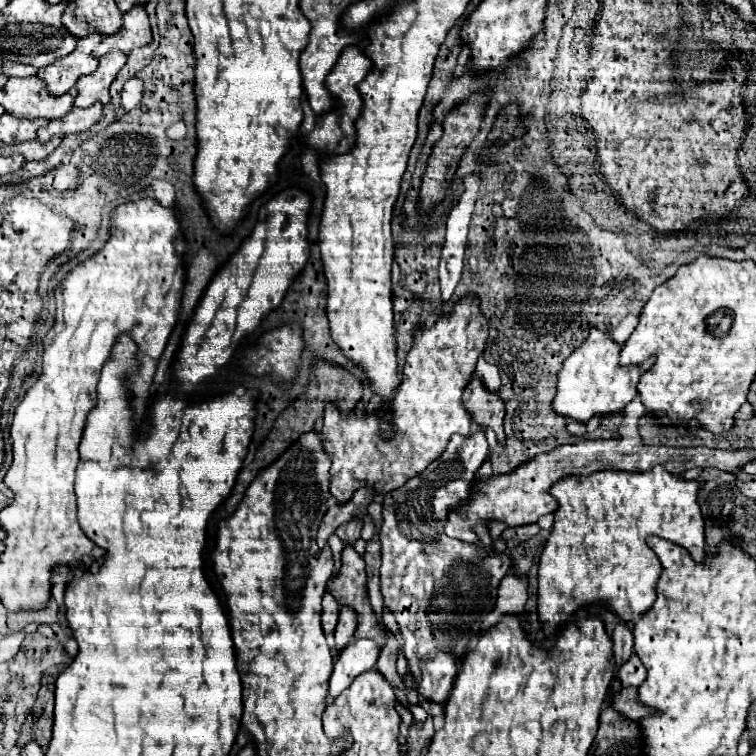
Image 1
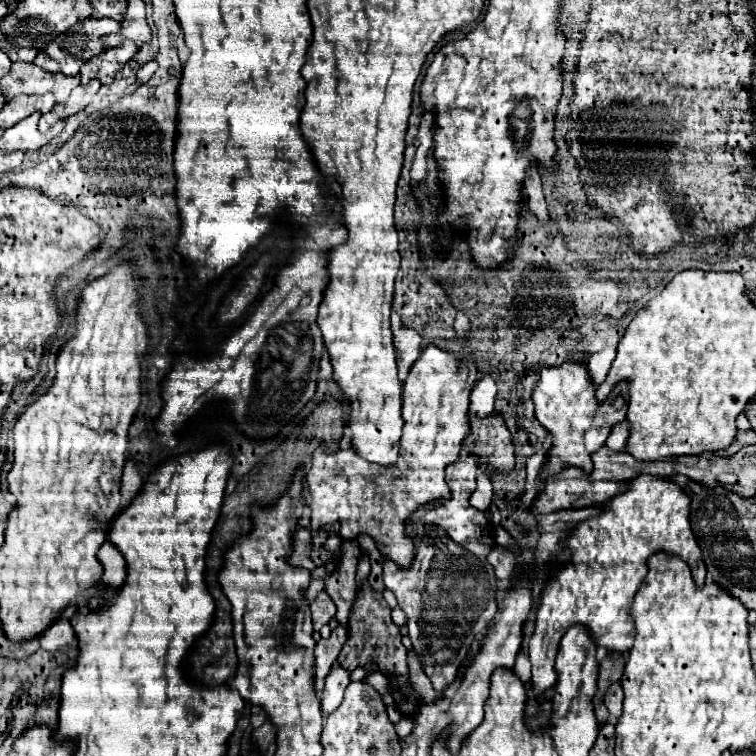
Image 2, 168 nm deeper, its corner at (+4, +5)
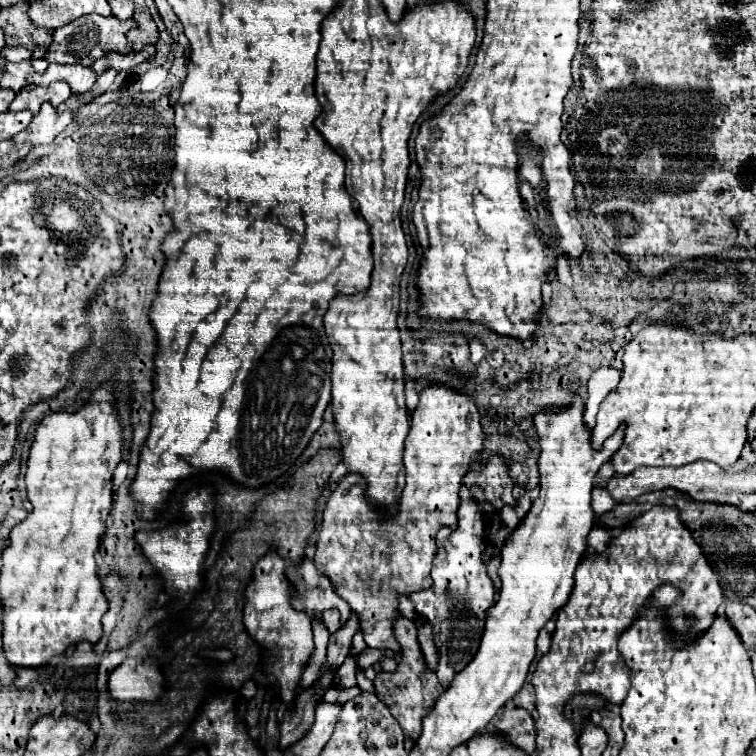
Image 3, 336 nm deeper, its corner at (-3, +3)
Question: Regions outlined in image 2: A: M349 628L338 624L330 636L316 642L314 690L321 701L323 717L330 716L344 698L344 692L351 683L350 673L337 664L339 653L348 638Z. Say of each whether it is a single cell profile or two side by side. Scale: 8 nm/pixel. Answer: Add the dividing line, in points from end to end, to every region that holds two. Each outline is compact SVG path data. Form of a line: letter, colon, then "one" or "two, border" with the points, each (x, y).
A: two, border (336, 663), (329, 670), (324, 679), (323, 689), (318, 693)

